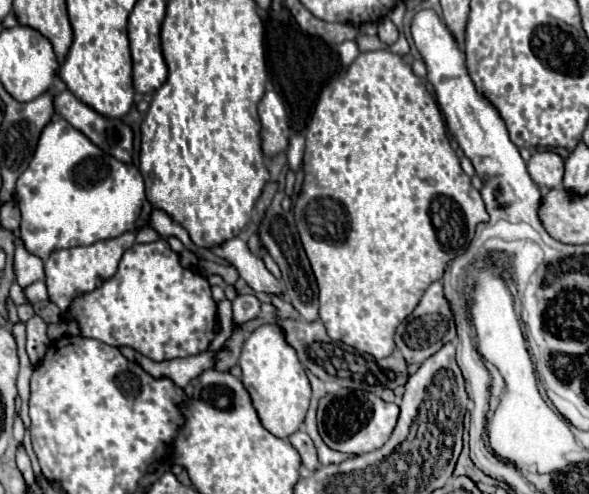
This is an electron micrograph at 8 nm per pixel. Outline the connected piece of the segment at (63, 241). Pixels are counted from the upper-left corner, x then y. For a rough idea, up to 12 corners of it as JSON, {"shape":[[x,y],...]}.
{"shape":[[62,117],[16,181],[24,249],[148,227],[134,163]]}

